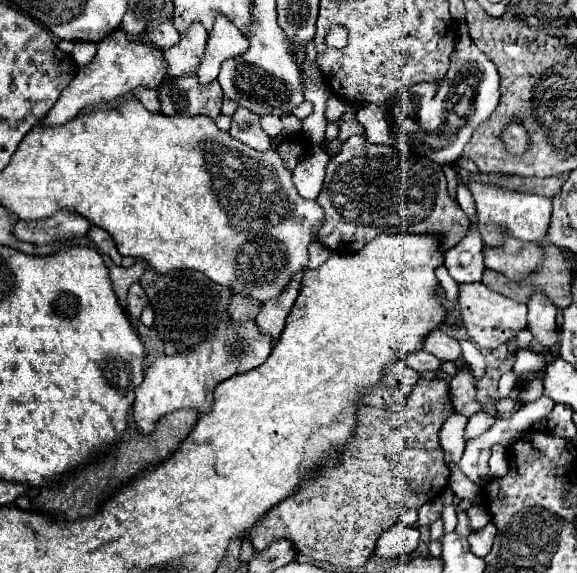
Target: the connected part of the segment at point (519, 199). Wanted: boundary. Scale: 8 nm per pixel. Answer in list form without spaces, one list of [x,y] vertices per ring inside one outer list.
[[[470,182],[470,192],[476,202],[478,230],[482,234],[484,244],[492,246],[496,232],[506,232],[508,236],[530,242],[540,242],[546,236],[546,230],[550,226],[550,212],[552,212],[552,202],[548,198],[524,194],[524,192],[508,192],[484,182]]]

